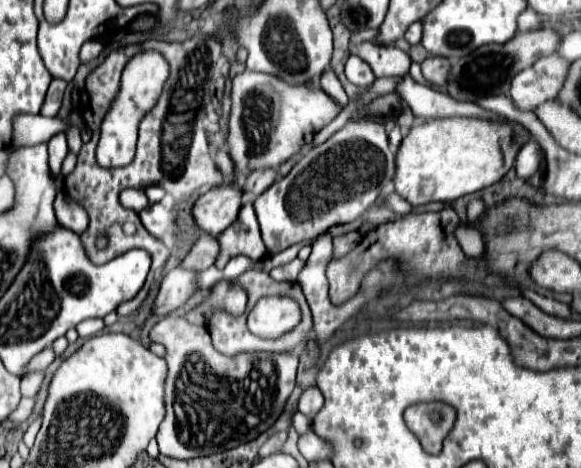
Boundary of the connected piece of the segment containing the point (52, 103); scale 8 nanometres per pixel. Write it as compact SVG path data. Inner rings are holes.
M53 80L51 82L49 92L45 96L45 102L43 102L43 108L41 108L43 116L57 116L57 112L61 108L61 100L63 100L65 88L67 88L65 80Z

